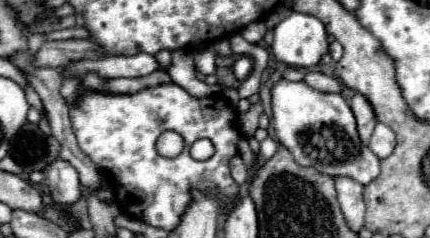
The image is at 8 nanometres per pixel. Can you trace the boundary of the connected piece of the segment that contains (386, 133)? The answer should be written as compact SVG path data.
M377 123L375 125L375 131L371 135L371 141L369 141L369 149L379 157L379 159L385 159L387 155L391 155L391 151L395 149L395 133L383 125L383 123Z

